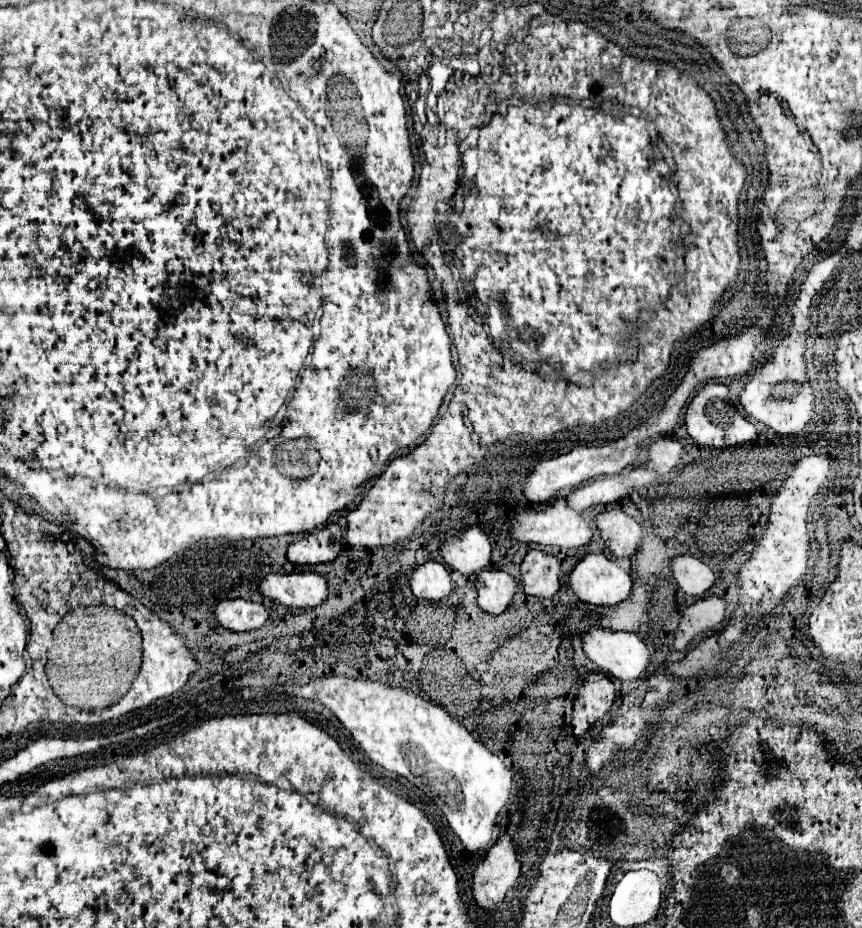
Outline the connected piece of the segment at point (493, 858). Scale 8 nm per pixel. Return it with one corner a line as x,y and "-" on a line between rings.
500,834
494,846
484,854
476,864
474,880
474,898
486,910
494,910
506,892
516,884
520,876
520,862
516,848
508,834

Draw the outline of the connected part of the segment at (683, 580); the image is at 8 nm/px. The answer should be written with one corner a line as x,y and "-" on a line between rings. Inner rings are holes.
676,556
670,562
670,572
674,576
674,582
678,584
678,588
688,594
688,596
704,596
704,592
712,586
714,582
714,574
708,568
708,564
704,564
700,558
694,556

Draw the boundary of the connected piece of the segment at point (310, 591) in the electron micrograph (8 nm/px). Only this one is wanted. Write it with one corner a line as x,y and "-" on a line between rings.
314,572
268,574
260,580
258,590
262,596
292,608
314,608
328,596
326,580

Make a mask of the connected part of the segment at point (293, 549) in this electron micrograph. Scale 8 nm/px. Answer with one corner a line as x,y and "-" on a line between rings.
328,524
320,530
306,534
302,540
292,542
286,558
292,564
322,564
332,562
342,550
342,530
338,524

